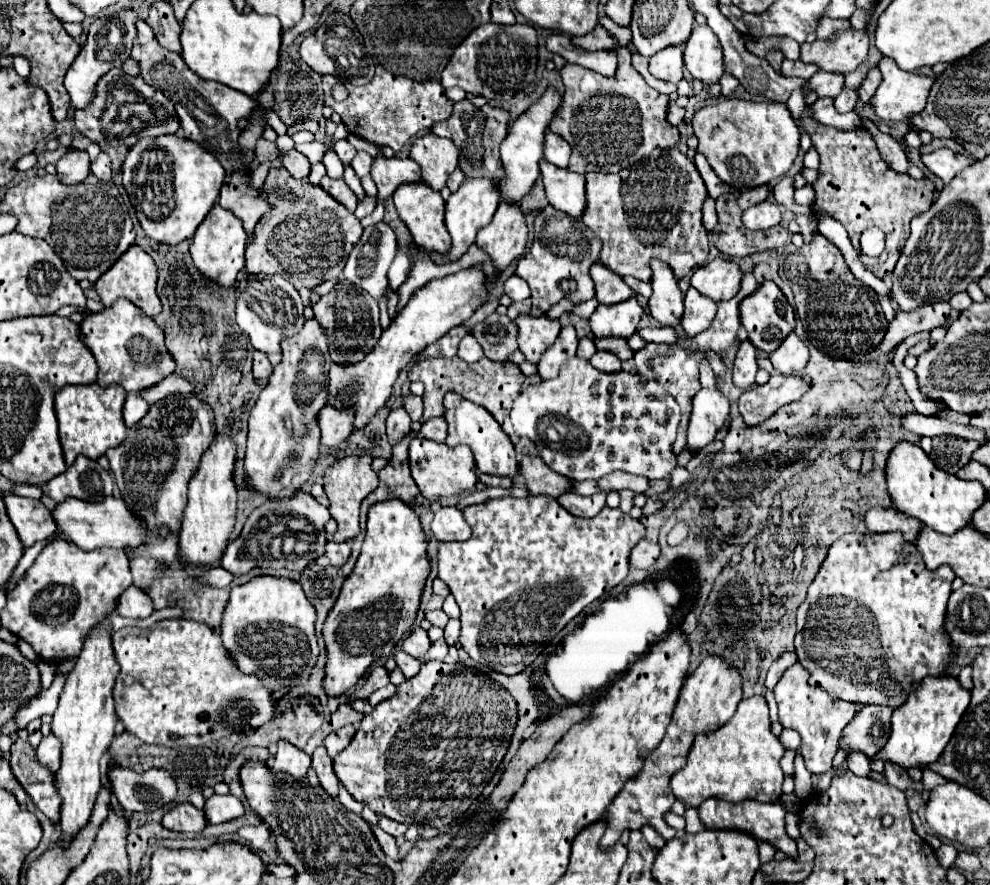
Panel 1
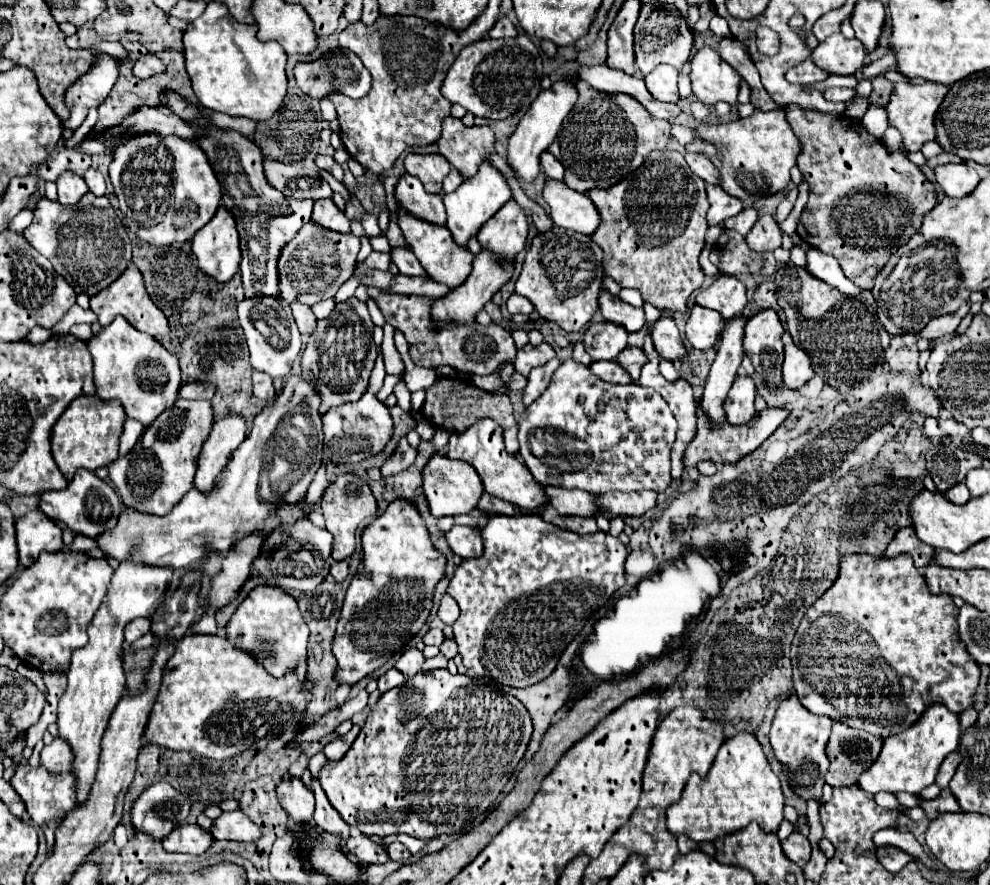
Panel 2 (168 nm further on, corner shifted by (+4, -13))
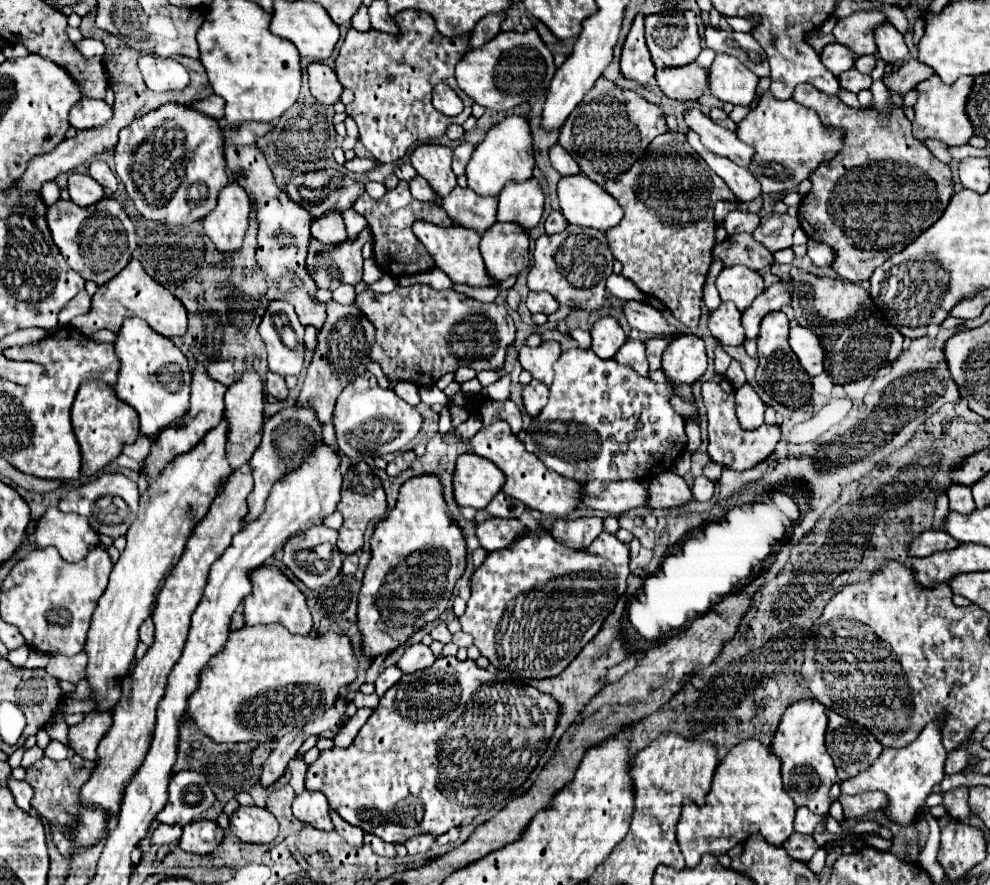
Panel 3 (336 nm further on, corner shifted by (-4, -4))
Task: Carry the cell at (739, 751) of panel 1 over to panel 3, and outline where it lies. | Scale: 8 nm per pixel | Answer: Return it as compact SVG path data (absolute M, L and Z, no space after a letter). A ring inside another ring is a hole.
M744 740L736 744L718 764L712 788L706 794L706 804L696 806L686 800L678 822L678 844L686 858L686 866L696 866L702 854L724 854L732 846L742 844L750 834L760 834L766 842L782 846L792 834L796 804L784 792L780 760L764 748L758 740Z

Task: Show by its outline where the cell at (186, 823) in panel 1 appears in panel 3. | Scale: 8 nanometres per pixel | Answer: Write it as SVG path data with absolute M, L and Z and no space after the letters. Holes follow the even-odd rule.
M196 820L182 828L178 846L192 854L210 854L224 838L224 830L212 820Z

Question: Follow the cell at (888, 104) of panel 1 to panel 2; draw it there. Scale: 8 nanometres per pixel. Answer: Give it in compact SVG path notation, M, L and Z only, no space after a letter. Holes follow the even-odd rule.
M924 81L922 85L912 85L912 83L896 83L894 85L890 103L886 105L888 121L902 133L904 147L908 151L920 151L924 143L936 139L934 117L936 117L936 109L940 107L940 101L944 101L946 93L948 93L946 85L930 83L930 81Z

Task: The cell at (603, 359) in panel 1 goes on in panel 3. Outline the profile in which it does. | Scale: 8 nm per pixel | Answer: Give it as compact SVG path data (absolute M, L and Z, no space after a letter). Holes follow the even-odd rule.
M628 340L614 356L614 360L618 364L630 366L632 370L636 370L640 376L648 376L648 362L646 362L646 354L644 354L644 342L642 340Z

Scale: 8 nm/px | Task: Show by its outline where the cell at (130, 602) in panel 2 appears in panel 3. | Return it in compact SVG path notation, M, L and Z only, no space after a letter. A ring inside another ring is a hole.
M220 422L192 452L186 452L168 464L140 498L138 518L128 528L126 548L122 550L110 574L108 588L92 614L92 624L84 644L84 652L88 654L86 680L92 690L90 700L96 704L94 714L112 712L116 708L122 696L122 682L134 662L138 628L152 614L156 596L166 582L166 574L178 564L194 524L206 516L212 500L218 496L220 480L232 474L224 452L226 432L226 422Z

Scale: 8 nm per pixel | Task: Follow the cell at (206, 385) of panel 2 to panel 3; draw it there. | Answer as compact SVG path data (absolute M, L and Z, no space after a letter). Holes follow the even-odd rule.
M216 362L208 366L208 374L210 378L218 380L224 386L230 386L234 382L234 368L230 362Z

